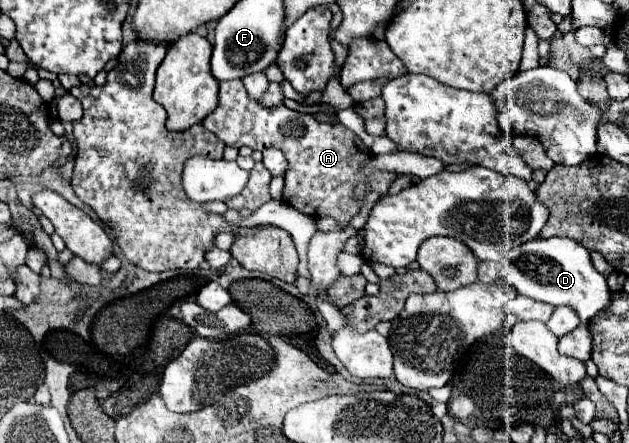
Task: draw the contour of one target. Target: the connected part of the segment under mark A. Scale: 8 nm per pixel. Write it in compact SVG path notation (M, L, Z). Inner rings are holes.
M233 79L233 81L225 81L221 83L221 89L219 89L219 105L213 113L209 113L203 121L203 125L215 133L217 137L223 139L225 145L231 145L231 147L243 147L243 145L249 145L251 149L267 149L267 147L277 147L285 153L288 161L287 173L284 176L284 187L282 200L295 207L299 213L305 213L307 217L311 219L321 219L321 217L331 217L335 219L341 227L345 227L353 215L359 213L361 203L353 203L353 187L357 183L369 183L373 187L373 191L377 191L379 195L385 195L389 185L397 179L397 175L393 173L373 173L373 175L361 175L359 169L361 165L369 159L371 151L359 141L359 137L349 131L345 125L337 123L321 123L315 119L315 115L309 115L309 113L299 113L299 111L293 111L285 105L281 107L273 107L273 109L265 109L261 107L257 101L251 101L247 97L247 91L245 91L245 85L241 79Z

